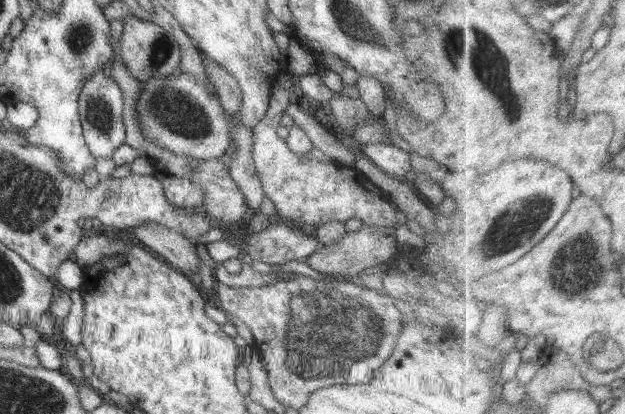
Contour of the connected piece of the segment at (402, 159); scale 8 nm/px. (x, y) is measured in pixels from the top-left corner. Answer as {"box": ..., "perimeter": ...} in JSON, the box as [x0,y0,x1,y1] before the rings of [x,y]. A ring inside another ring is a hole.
{"box":[362,142,413,179],"perimeter":[[[382,142],[366,144],[362,152],[381,171],[392,177],[403,179],[405,174],[413,170],[411,154],[393,144]]]}

